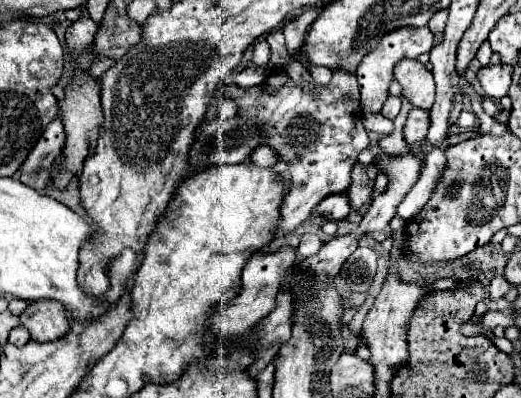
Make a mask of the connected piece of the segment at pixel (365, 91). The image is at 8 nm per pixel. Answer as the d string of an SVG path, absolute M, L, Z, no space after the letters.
M400 28L394 32L388 32L386 36L382 36L382 40L378 42L378 48L374 48L374 52L366 54L366 58L362 60L356 76L358 76L358 84L360 84L360 108L364 114L368 112L380 112L382 104L388 98L388 88L390 82L394 80L394 66L398 64L398 60L404 58L418 58L424 52L430 52L430 48L434 46L434 34L428 28Z

